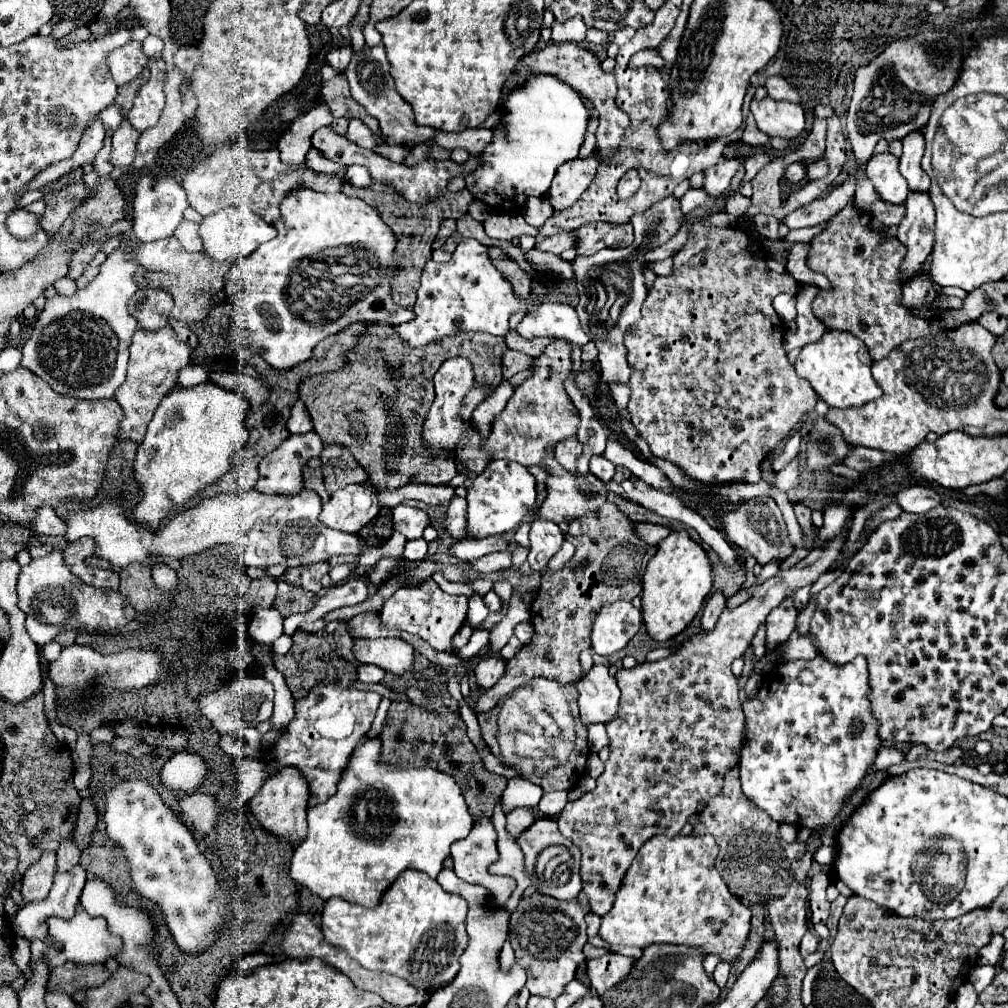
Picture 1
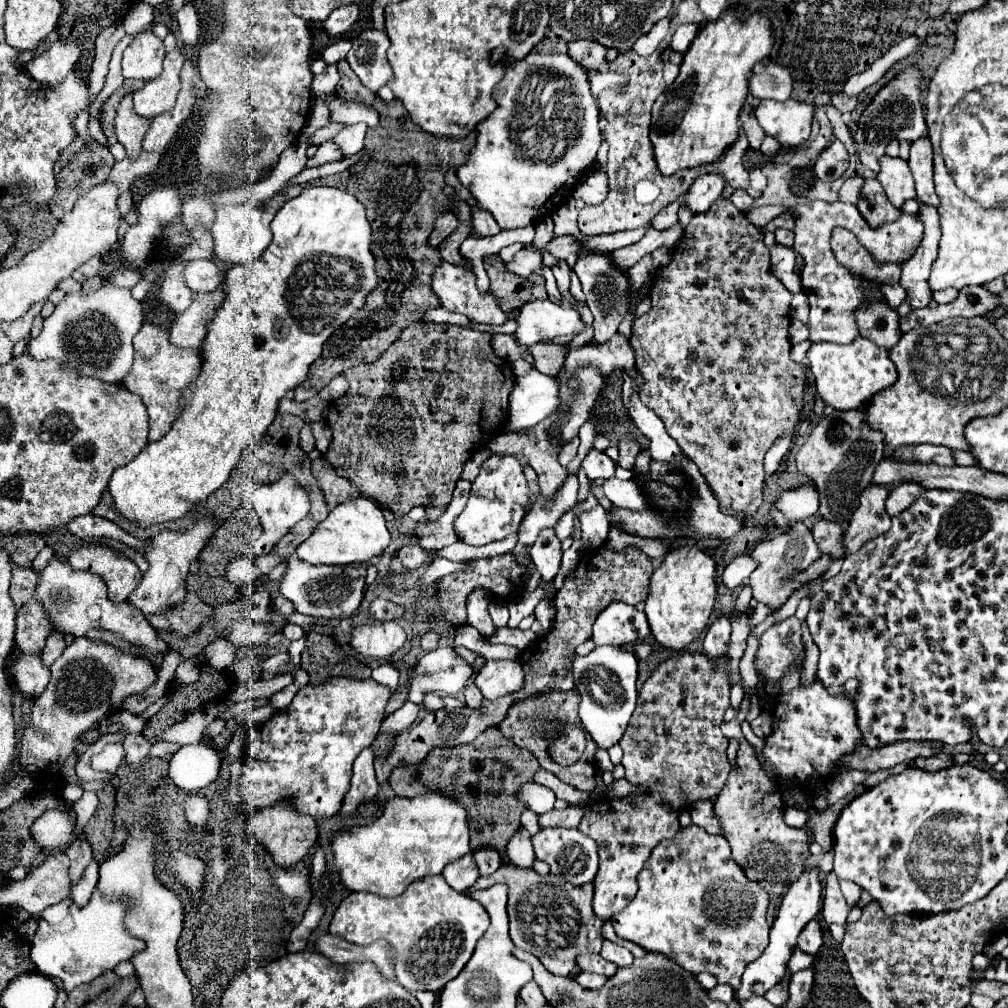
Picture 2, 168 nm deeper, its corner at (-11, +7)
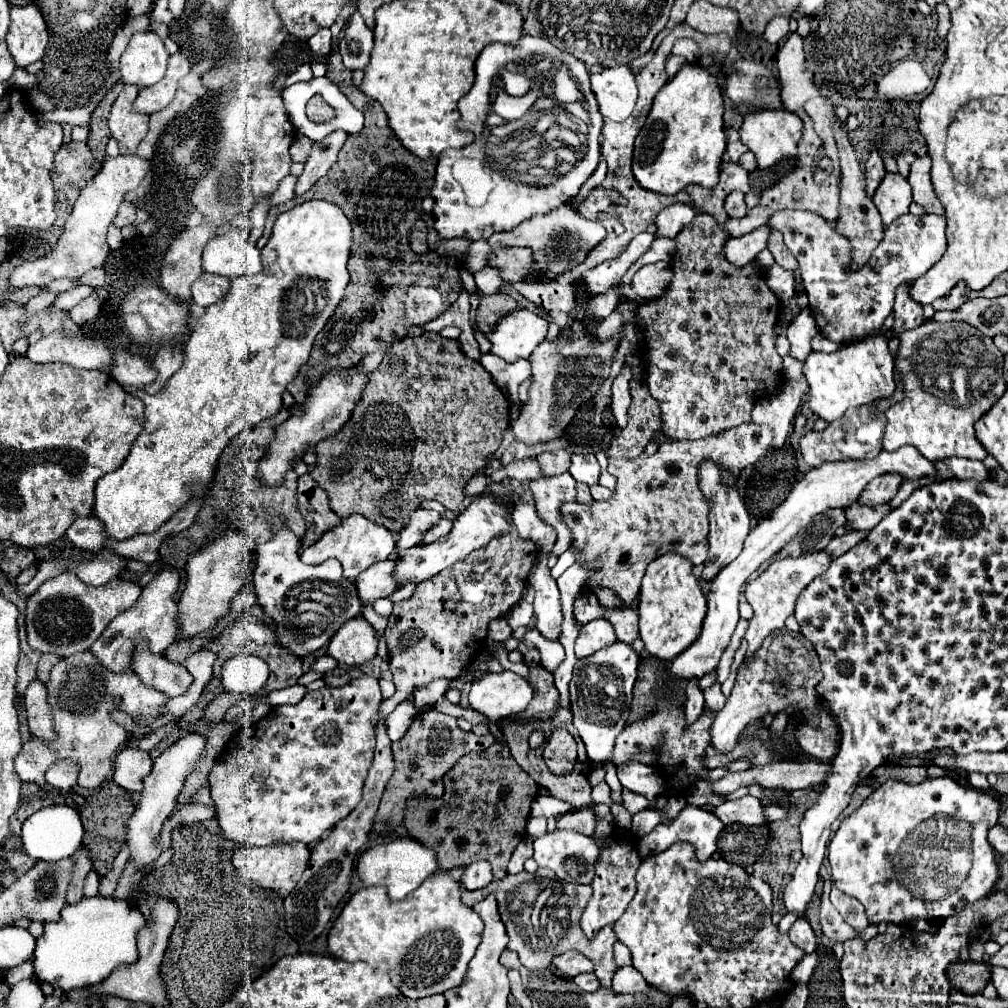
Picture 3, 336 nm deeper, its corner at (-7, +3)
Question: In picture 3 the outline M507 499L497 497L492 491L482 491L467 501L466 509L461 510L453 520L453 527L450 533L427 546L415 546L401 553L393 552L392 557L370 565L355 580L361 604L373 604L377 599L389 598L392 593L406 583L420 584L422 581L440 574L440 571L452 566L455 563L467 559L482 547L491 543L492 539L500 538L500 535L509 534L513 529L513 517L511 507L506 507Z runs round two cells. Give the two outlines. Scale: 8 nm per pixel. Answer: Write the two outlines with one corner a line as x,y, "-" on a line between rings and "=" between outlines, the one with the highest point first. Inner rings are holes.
482,491
473,496
472,500
467,501
466,509
461,510
453,520
453,527
450,533
427,546
415,546
401,553
393,552
393,559
397,560
396,564
396,580
397,585
402,587
406,583
420,584
422,581
440,574
440,571
452,566
455,563
467,559
467,555
471,555
482,547
486,547
491,543
492,539
500,538
500,535
509,534
513,529
513,517
511,507
506,507
507,499
497,497
492,491
=
393,557
370,565
355,580
361,604
373,604
377,599
389,598
399,589
395,576
397,560

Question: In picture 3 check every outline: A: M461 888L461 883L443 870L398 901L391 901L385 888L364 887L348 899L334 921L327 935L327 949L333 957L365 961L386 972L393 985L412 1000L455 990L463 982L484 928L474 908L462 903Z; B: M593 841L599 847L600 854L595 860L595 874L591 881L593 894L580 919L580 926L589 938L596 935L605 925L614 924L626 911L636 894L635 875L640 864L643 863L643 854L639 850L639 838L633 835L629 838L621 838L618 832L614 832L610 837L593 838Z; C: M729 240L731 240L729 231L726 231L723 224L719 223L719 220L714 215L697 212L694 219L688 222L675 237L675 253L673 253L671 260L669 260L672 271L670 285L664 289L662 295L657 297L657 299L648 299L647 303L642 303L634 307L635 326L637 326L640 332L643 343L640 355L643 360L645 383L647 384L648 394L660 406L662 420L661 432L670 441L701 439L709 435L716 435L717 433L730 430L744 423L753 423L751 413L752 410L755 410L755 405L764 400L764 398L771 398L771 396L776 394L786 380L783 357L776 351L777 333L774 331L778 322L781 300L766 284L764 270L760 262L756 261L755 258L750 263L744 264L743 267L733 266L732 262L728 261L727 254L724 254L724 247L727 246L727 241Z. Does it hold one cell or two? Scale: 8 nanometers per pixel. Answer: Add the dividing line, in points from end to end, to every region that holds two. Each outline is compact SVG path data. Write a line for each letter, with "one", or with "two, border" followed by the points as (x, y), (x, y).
A: one
B: one
C: one

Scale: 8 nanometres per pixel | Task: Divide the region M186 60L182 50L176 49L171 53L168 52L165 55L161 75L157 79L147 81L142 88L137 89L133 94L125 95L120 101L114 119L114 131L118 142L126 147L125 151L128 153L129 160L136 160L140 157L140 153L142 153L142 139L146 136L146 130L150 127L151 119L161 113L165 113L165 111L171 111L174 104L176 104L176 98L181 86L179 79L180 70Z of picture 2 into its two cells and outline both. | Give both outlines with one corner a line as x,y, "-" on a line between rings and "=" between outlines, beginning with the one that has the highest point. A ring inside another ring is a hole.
179,49
165,55
161,75
133,92
133,107
138,115
151,120
173,109
180,92
180,70
186,60
=
127,94
120,101
115,119
114,131
118,142
126,147
129,160
136,160
142,153
142,139
150,127
151,120
138,115
133,107
133,94

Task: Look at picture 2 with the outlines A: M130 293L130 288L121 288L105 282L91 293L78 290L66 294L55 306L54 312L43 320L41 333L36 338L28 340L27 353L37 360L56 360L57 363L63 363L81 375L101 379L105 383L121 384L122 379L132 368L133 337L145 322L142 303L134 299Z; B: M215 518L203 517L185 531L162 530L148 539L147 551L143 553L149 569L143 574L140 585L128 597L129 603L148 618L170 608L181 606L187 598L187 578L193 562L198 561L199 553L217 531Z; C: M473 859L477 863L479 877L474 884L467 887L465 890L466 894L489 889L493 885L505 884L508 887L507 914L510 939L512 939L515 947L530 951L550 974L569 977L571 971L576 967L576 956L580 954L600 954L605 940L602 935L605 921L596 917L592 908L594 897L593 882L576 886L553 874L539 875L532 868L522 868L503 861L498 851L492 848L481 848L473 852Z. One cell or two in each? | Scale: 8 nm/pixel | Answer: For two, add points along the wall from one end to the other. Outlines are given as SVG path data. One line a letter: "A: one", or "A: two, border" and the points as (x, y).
A: one
B: one
C: two, border (503, 861), (495, 871), (479, 876)

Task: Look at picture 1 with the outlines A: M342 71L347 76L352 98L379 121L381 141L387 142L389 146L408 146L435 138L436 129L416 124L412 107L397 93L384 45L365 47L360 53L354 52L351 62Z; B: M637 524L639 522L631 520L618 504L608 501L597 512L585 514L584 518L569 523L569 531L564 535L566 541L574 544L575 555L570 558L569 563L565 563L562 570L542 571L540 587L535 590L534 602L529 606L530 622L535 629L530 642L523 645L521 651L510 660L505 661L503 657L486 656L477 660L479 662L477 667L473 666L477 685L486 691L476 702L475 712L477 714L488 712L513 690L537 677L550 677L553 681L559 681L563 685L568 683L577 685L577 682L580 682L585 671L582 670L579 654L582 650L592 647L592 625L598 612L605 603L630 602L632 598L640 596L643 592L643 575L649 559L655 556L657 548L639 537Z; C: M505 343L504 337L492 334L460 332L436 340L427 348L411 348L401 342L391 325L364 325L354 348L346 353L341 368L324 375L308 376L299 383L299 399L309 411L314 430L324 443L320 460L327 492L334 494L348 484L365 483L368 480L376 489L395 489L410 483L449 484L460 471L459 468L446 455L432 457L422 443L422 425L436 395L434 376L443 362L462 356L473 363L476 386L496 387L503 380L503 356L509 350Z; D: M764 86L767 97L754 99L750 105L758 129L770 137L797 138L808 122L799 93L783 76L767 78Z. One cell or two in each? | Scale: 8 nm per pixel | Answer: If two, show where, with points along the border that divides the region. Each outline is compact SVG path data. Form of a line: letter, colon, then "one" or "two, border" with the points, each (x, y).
A: one
B: two, border (506, 661), (502, 676), (486, 691)
C: two, border (324, 445), (333, 442), (344, 445), (367, 472), (368, 479)
D: two, border (768, 95), (777, 99), (801, 103)

